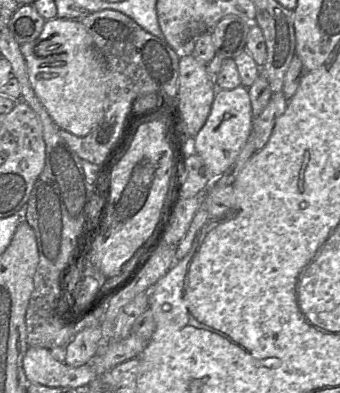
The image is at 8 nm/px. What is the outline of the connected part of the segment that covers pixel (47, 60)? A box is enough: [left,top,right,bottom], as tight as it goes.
[20,20,106,137]

